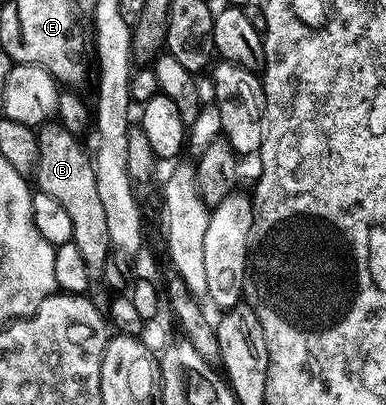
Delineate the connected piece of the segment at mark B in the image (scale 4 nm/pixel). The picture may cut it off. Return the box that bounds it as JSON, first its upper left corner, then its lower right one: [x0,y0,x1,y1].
[36,122,112,278]

